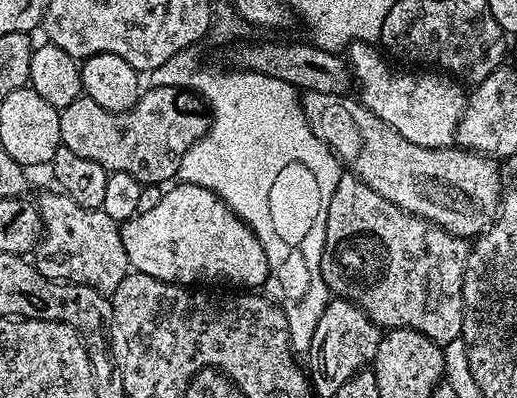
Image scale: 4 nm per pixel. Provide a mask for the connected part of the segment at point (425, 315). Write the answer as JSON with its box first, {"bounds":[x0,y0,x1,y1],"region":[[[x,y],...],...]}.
{"bounds":[321,175,469,346],"region":[[[340,175],[337,190],[333,190],[333,198],[329,198],[329,218],[325,226],[325,250],[321,254],[321,274],[325,278],[328,293],[334,294],[341,300],[351,300],[380,330],[392,328],[417,330],[421,334],[425,334],[425,338],[429,338],[433,343],[440,346],[460,339],[463,335],[463,271],[465,270],[468,251],[469,244],[464,237],[449,234],[432,220],[426,220],[420,216],[415,216],[412,212],[401,210],[401,206],[389,202],[389,198],[381,198],[381,194],[377,194],[377,190],[373,190],[355,176]]]}

